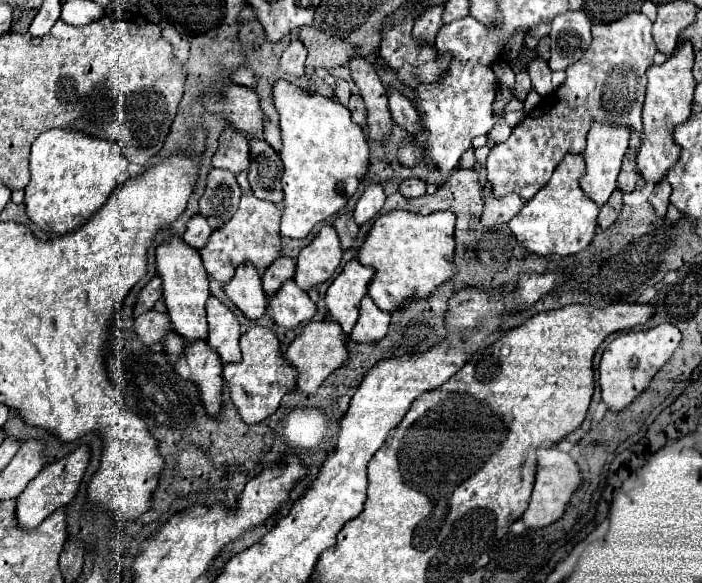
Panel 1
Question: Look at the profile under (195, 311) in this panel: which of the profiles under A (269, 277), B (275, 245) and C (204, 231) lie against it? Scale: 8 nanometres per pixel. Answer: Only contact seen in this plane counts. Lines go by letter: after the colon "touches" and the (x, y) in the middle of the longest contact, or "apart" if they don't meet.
A: apart
B: touches (203, 265)
C: touches (189, 245)

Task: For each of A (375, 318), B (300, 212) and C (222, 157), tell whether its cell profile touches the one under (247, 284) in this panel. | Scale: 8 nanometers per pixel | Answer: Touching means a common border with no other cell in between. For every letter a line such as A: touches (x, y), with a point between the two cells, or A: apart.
A: apart
B: apart
C: apart

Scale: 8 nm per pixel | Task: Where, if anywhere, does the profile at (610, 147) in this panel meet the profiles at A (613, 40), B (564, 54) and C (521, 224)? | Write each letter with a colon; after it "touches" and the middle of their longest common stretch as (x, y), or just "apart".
A: touches (605, 124)
B: apart
C: touches (581, 181)

